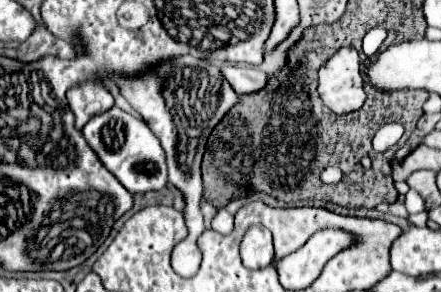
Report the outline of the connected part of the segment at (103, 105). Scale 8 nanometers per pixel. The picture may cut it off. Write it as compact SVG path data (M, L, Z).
M84 81L68 89L68 105L76 115L76 129L82 129L90 117L104 113L114 105L110 91L96 81Z

